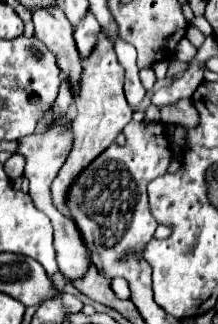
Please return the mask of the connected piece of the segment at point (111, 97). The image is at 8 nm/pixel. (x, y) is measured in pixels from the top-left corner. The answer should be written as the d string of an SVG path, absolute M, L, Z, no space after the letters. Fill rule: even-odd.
M100 32L94 52L82 60L82 74L78 80L78 92L74 96L74 104L78 108L78 116L74 120L74 146L66 158L62 170L58 172L58 178L54 178L54 186L52 186L54 206L70 220L74 220L66 208L66 198L68 198L70 186L78 180L80 172L86 166L90 166L110 144L114 144L116 136L132 120L132 108L128 106L128 102L124 98L122 84L124 84L124 74L122 74L122 66L118 66L118 62L116 62L114 46L110 46L110 40L106 38L106 34Z

